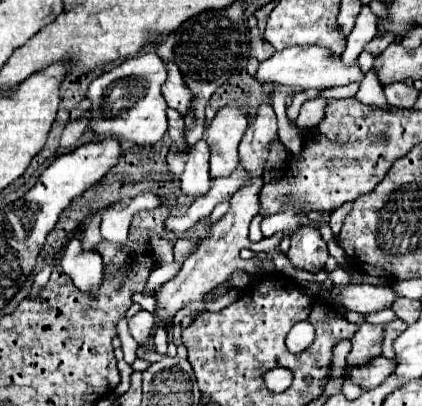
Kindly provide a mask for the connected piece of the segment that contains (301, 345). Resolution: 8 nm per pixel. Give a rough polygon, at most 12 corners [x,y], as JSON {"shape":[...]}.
{"shape":[[297,322],[286,337],[291,353],[301,353],[315,338],[310,322]]}

